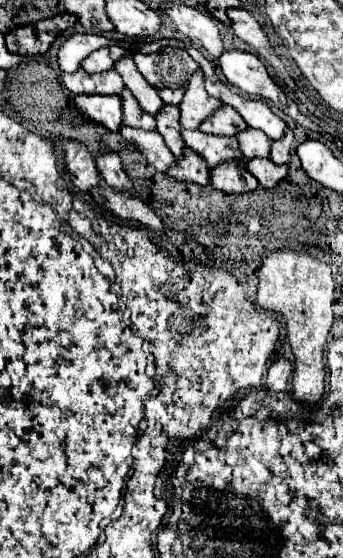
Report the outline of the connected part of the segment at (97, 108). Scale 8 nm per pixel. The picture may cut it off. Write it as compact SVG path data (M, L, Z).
M76 96L76 108L92 122L118 132L122 126L122 98L120 96Z

